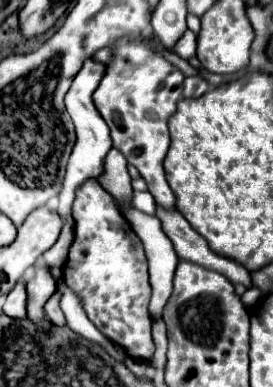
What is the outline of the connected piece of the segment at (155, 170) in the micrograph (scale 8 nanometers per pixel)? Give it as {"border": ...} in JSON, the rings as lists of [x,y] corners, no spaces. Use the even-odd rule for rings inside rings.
{"border":[[[124,36],[114,42],[114,60],[108,62],[106,76],[94,92],[94,104],[110,128],[112,146],[140,172],[156,204],[166,210],[176,208],[176,196],[168,186],[162,168],[162,160],[170,146],[166,122],[174,114],[176,102],[182,96],[182,82],[184,74],[178,68],[134,36]]]}

